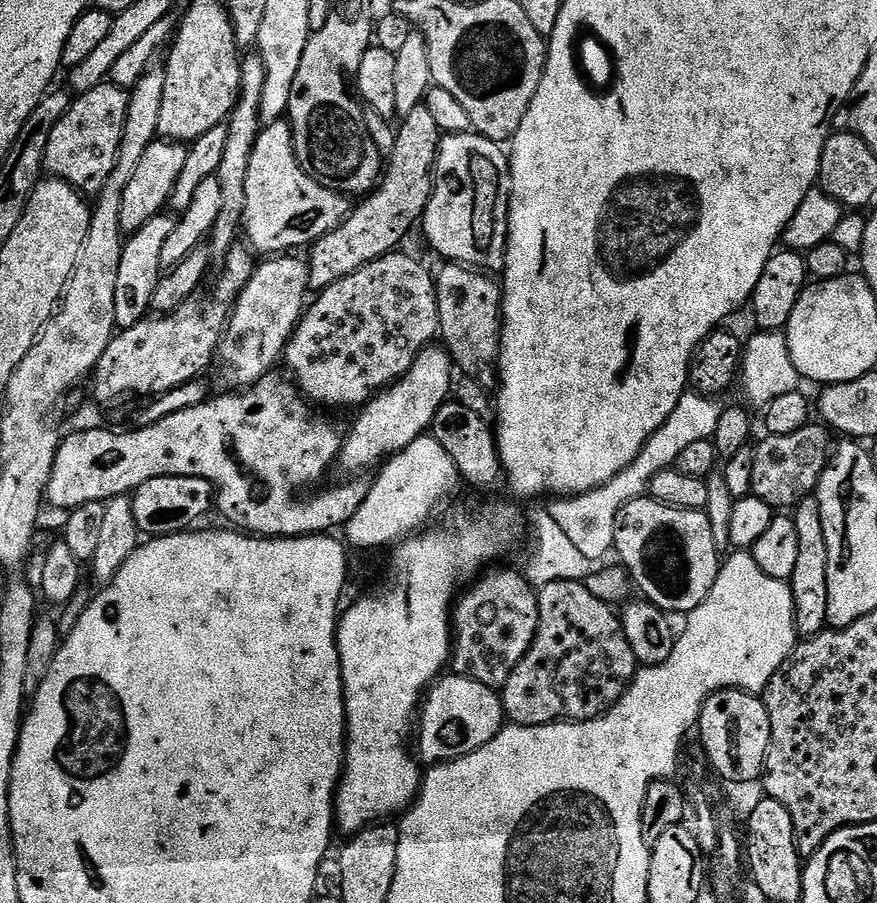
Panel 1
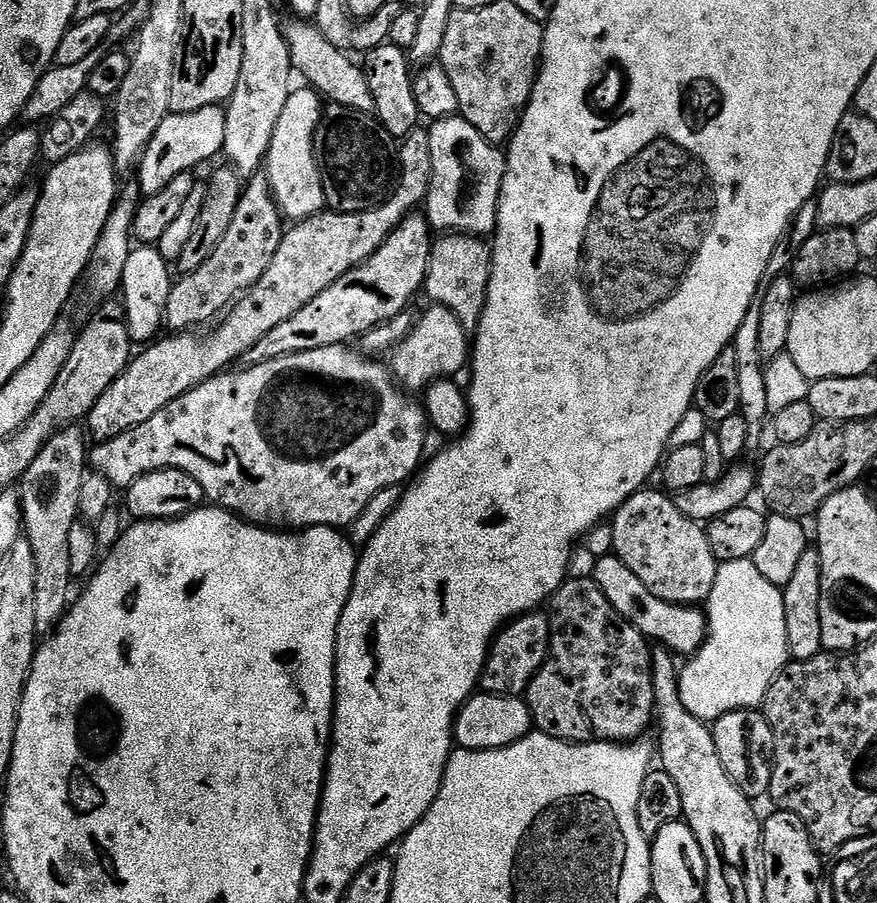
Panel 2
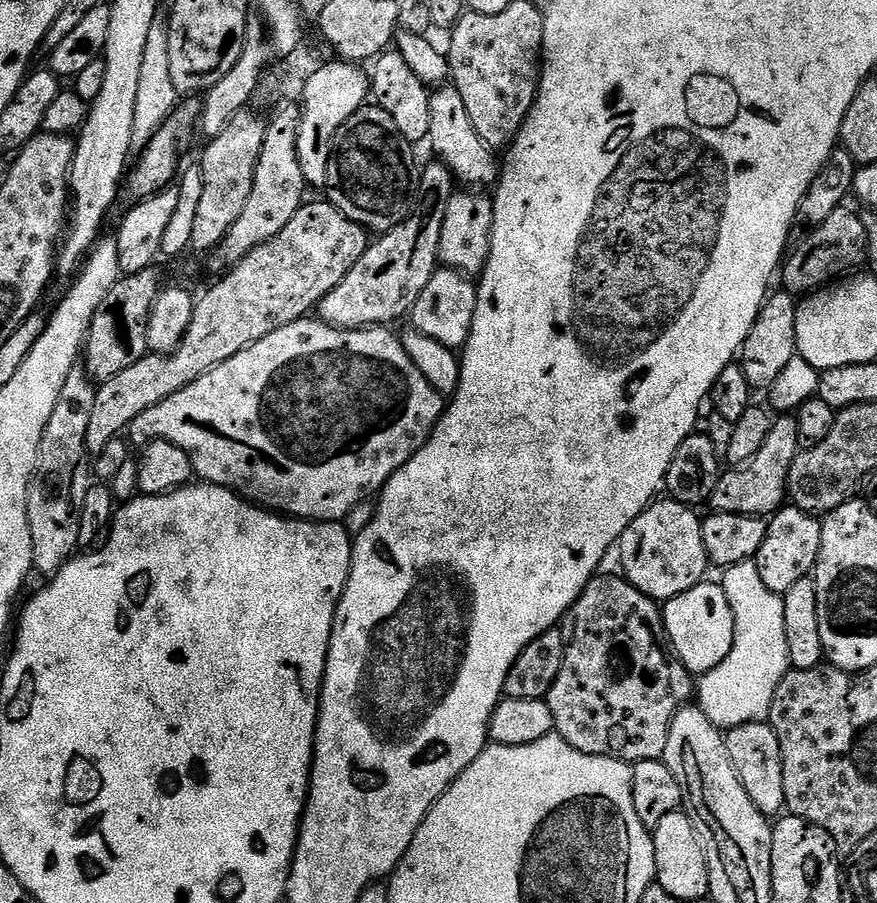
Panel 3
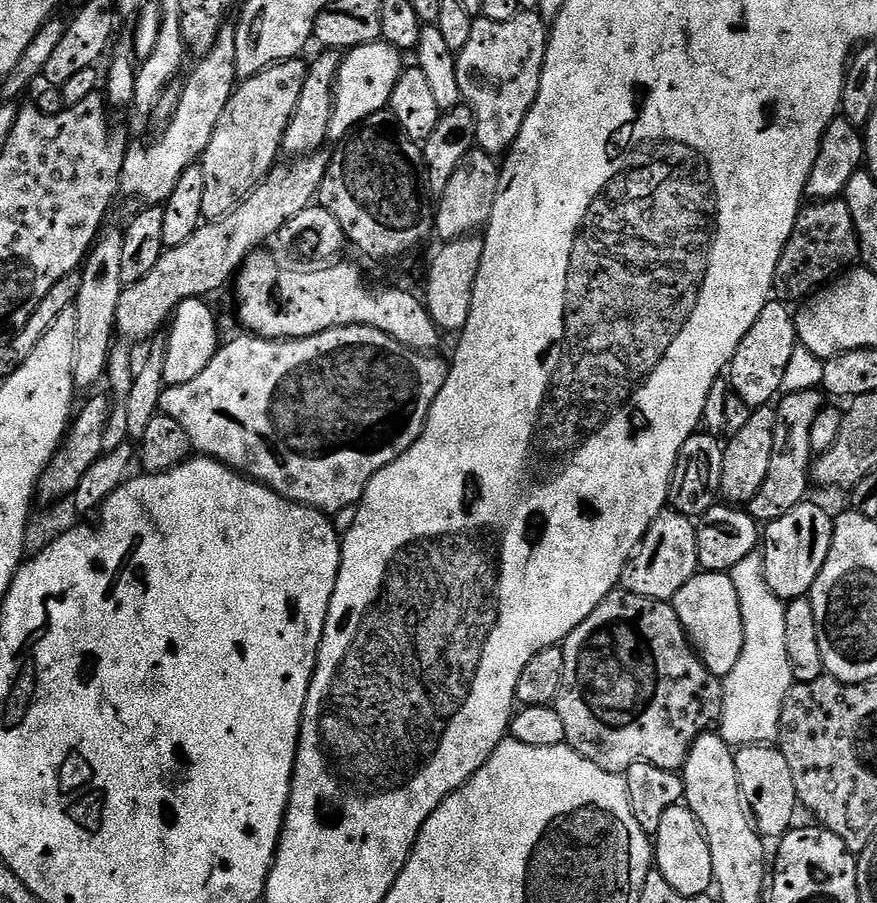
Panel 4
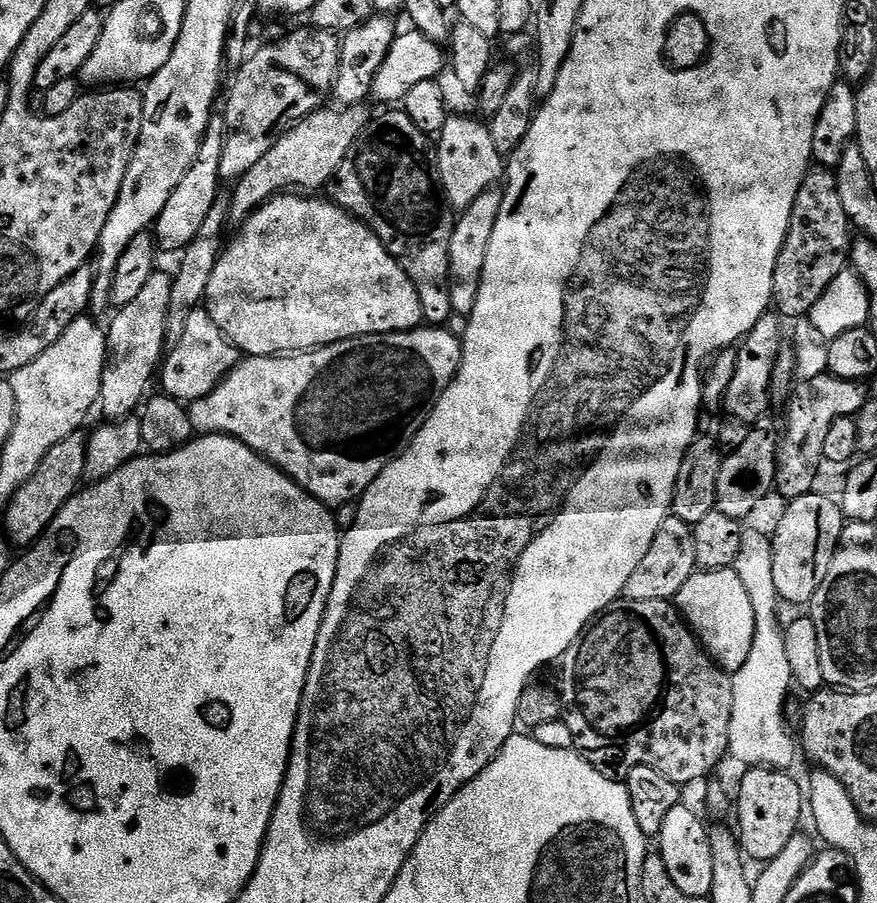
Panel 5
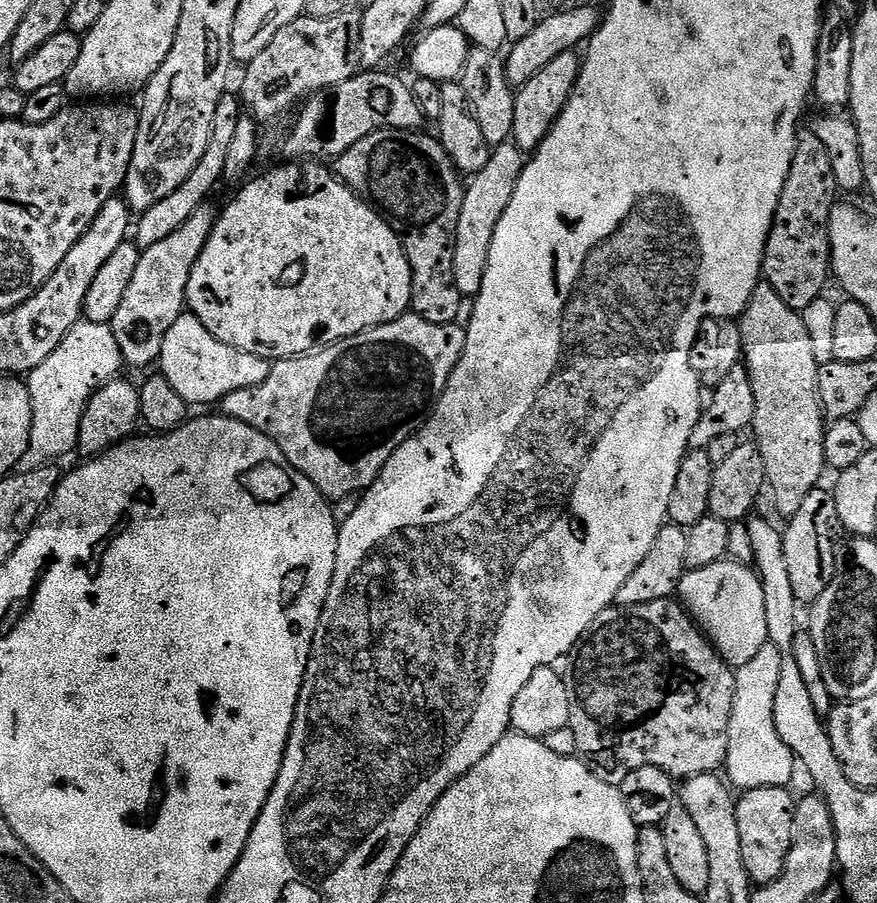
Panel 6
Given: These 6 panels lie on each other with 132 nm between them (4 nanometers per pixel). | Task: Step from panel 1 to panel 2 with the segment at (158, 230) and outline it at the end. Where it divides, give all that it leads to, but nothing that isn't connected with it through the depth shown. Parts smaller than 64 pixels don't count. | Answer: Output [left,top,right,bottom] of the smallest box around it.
[120,246,174,346]

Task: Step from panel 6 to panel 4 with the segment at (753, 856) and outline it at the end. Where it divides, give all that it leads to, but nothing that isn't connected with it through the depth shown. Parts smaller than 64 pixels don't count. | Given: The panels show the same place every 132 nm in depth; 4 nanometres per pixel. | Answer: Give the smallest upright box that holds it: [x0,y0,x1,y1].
[735,744,798,838]

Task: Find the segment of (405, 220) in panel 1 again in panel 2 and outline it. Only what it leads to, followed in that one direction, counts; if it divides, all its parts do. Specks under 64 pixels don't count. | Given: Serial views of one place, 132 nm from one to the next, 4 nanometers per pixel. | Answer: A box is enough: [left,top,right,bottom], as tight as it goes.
[86,126,432,441]

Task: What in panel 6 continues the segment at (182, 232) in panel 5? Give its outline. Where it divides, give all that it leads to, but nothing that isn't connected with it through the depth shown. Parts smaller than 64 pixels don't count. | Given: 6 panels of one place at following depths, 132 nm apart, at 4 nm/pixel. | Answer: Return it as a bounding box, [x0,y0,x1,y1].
[134,94,242,250]

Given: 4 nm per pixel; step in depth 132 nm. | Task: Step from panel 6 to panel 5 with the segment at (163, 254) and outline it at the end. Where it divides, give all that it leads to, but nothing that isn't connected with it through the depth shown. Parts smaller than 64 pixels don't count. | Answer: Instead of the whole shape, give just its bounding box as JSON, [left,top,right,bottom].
[98,270,173,420]

